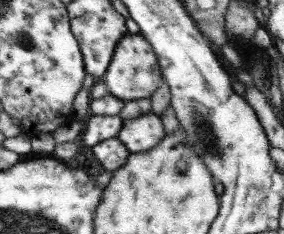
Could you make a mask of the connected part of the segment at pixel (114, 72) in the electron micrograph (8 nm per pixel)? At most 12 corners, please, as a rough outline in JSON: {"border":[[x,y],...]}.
{"border":[[139,33],[118,40],[100,81],[120,100],[150,98],[161,84]]}

